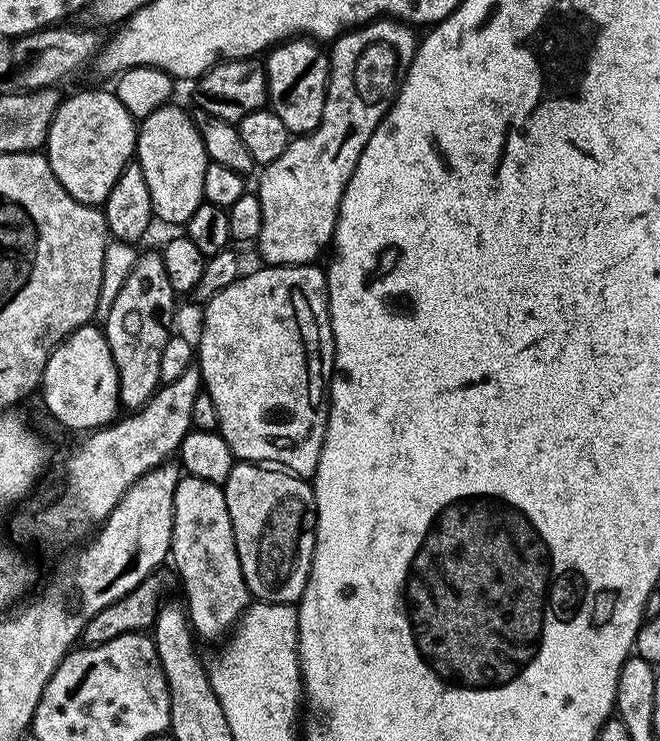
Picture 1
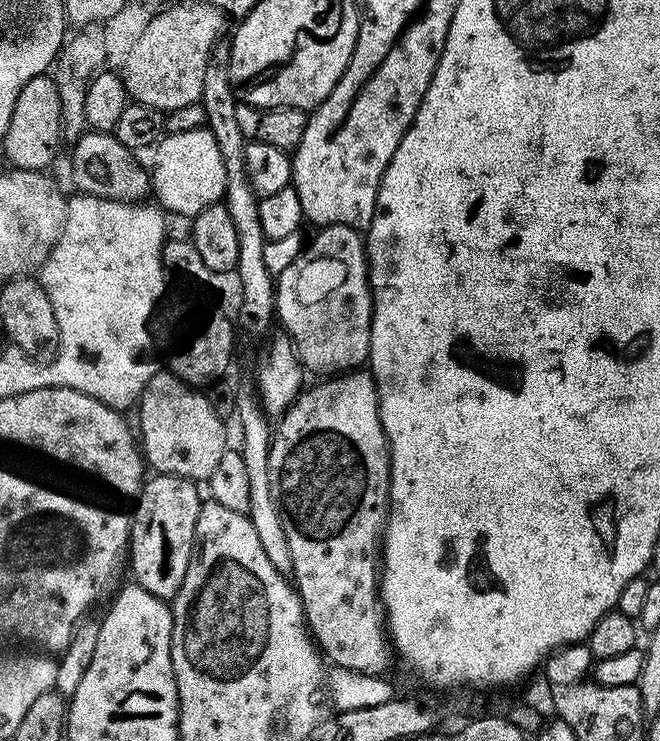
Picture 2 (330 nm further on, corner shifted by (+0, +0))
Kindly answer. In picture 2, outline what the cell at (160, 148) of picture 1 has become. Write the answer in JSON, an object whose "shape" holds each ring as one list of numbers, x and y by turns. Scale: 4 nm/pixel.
{"shape":[[201,126,185,132,173,132,165,135,155,145,156,161,150,164,150,188,165,213,177,212,180,216,197,216,206,206,221,203,225,193,226,166,214,142,214,134]]}

